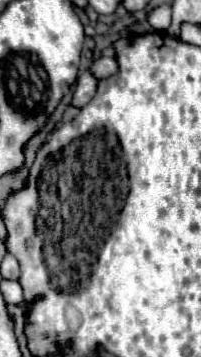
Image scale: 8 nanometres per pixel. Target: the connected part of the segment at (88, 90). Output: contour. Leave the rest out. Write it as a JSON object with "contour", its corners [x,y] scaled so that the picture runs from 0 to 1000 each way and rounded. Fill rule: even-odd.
{"contour":[[[418,202],[388,213],[388,230],[378,230],[378,258],[368,258],[368,275],[358,275],[358,291],[408,303],[448,286],[448,275],[478,263],[478,213],[458,213],[458,202]]]}

